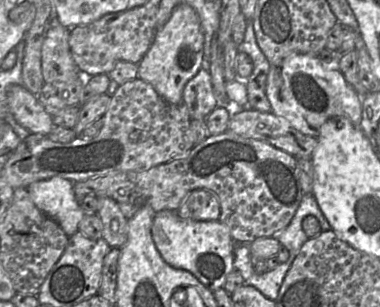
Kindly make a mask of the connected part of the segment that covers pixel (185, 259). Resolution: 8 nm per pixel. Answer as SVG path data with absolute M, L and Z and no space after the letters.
M161 210L155 213L151 234L157 250L166 263L193 274L211 290L223 288L227 276L235 269L236 241L226 225L216 221L196 221L182 218L176 211Z

